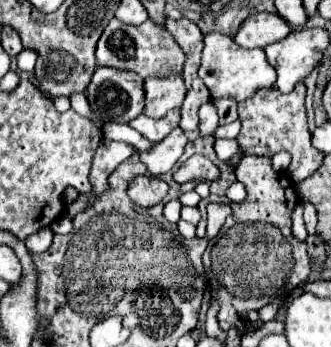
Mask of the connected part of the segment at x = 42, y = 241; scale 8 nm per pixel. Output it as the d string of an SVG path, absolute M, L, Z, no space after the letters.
M45 227L40 231L28 236L26 238L25 245L31 253L42 253L46 251L53 239L53 233L50 227Z

